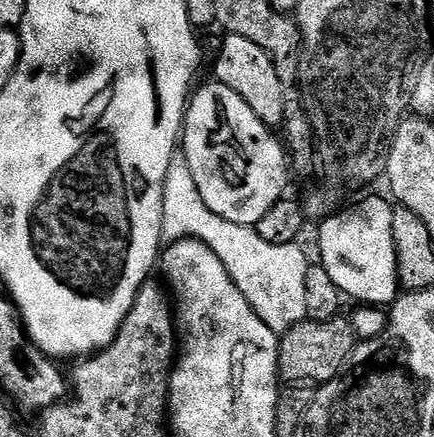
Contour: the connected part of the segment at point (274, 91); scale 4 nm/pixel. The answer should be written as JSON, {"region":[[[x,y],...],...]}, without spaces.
{"region":[[[223,34],[222,44],[218,47],[218,60],[214,63],[213,78],[219,83],[228,85],[232,93],[240,93],[244,97],[244,105],[260,117],[262,124],[271,129],[281,128],[284,121],[284,105],[288,98],[288,92],[282,88],[283,72],[276,69],[272,57],[260,49],[260,45],[255,45],[253,41],[248,41],[248,37],[239,35]]]}

